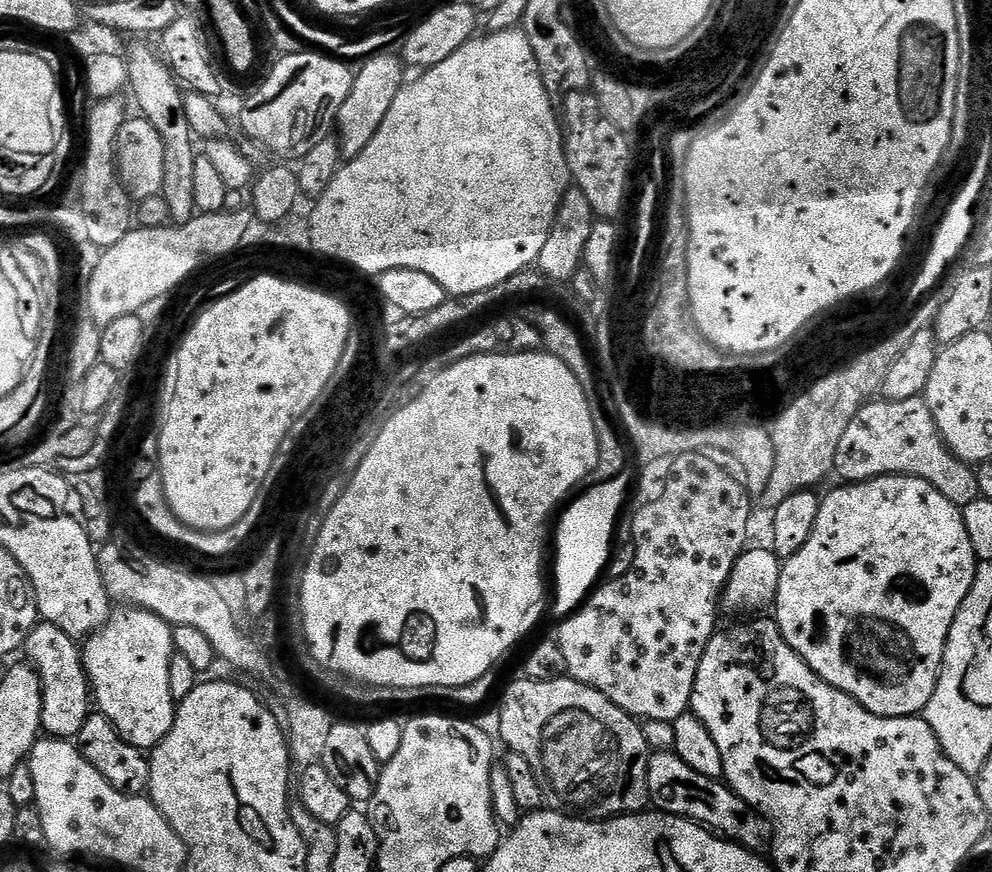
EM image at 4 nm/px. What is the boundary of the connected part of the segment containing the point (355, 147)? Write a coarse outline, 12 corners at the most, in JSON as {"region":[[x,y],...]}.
{"region":[[369,55],[334,128],[352,160],[406,83],[399,55]]}

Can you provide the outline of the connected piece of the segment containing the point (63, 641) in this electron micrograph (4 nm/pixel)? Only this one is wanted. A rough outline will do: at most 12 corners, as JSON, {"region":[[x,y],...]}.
{"region":[[40,622],[27,663],[40,675],[41,729],[75,741],[94,711],[81,645]]}

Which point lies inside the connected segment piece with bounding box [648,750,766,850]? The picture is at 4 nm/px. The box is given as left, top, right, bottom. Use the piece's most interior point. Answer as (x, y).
(673, 787)

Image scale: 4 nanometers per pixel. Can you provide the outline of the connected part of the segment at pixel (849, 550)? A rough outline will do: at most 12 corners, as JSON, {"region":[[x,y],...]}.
{"region":[[848,482],[783,561],[780,633],[879,716],[936,689],[964,513]]}

